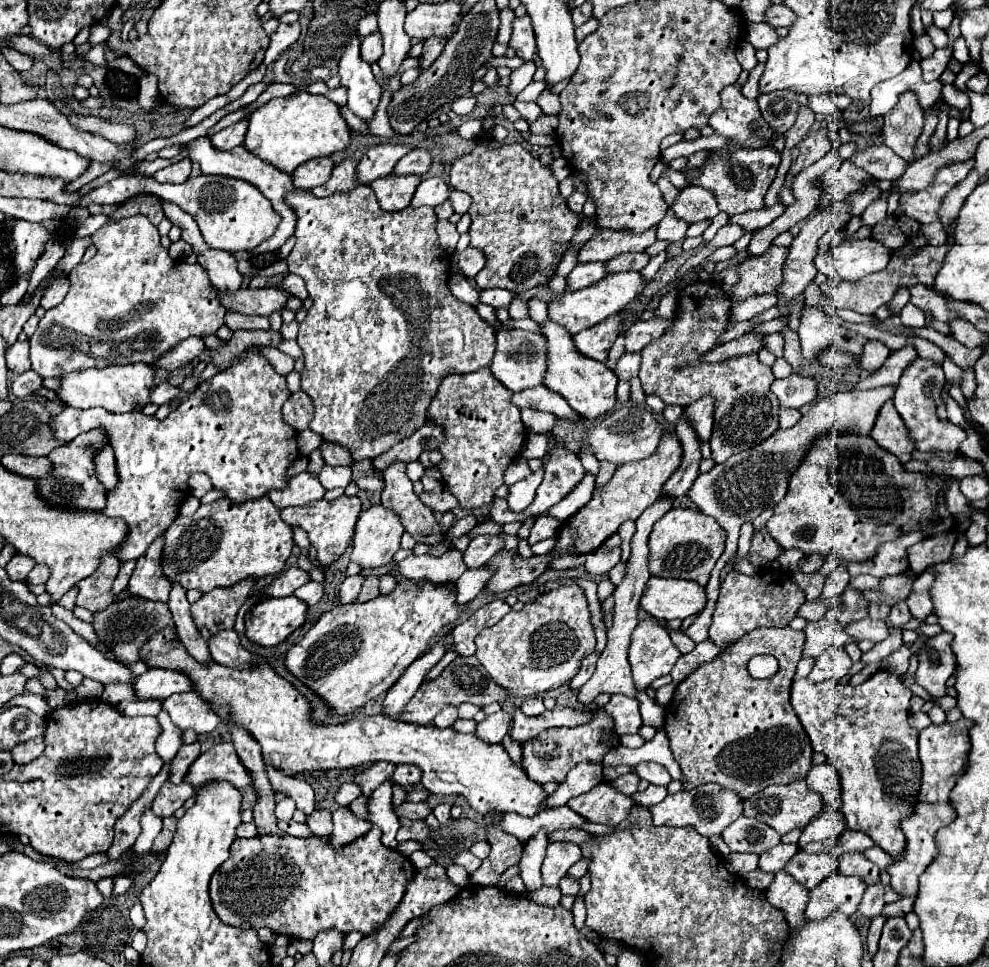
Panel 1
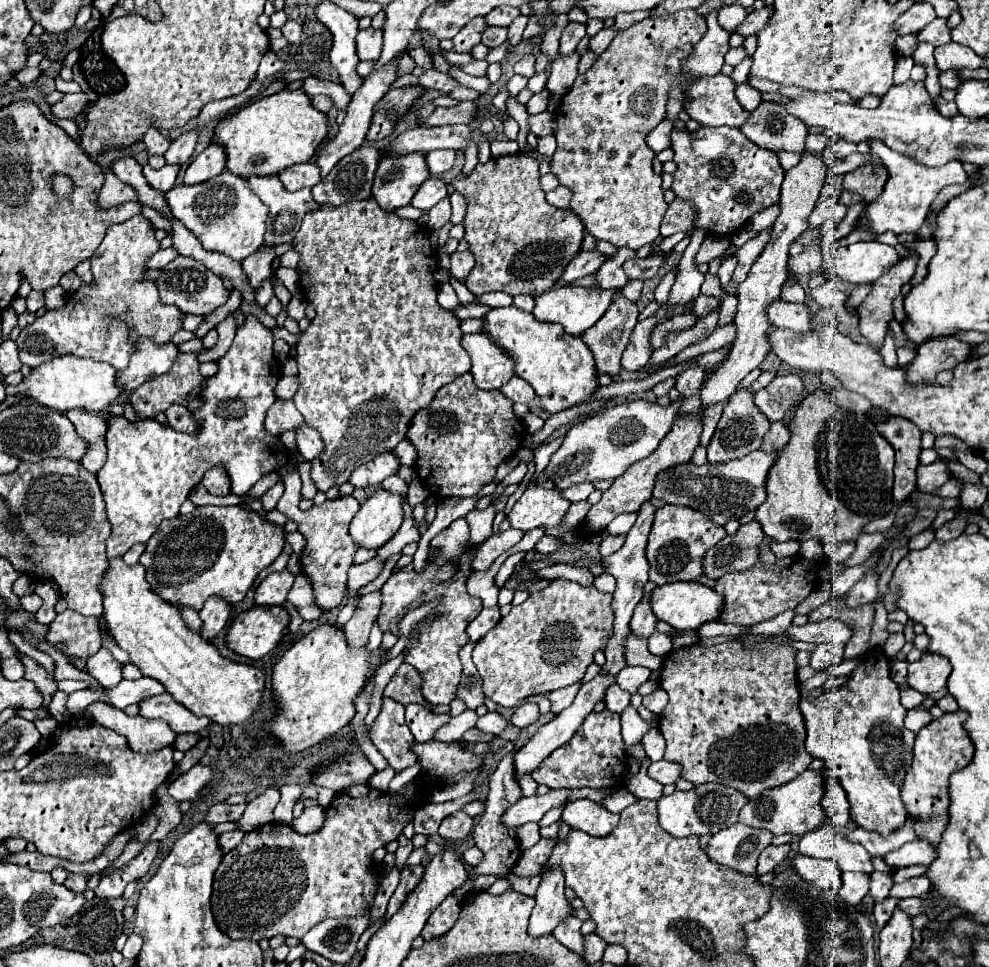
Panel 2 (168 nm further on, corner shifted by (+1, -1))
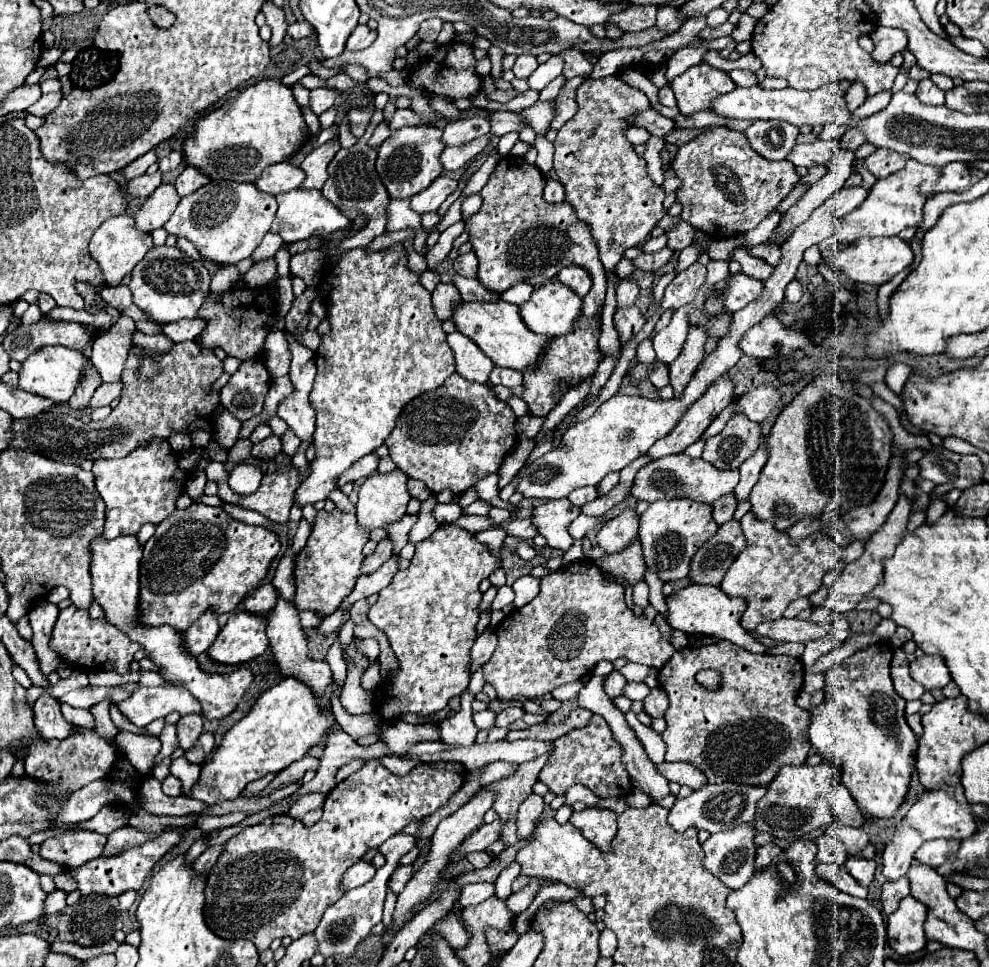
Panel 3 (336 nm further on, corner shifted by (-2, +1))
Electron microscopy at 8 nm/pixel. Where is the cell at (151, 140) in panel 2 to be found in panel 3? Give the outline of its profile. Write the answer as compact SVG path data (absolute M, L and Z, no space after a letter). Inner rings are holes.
M149 150L147 154L139 156L135 162L131 162L129 166L125 166L125 178L131 180L131 178L135 178L135 176L145 174L147 168L149 168L153 162L157 162L157 152L155 152L155 150Z

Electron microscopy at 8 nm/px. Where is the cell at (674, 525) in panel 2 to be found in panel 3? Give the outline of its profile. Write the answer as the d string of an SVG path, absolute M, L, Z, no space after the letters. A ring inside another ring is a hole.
M687 498L657 500L649 504L639 524L639 536L647 568L655 570L663 582L687 578L695 550L699 550L699 546L703 546L711 536L715 536L717 528L719 526L713 520L713 508L707 504L699 504Z

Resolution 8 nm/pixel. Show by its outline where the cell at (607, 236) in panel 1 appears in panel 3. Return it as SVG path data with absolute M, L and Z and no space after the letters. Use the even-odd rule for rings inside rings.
M567 266L557 276L565 286L575 290L579 296L585 296L591 290L591 276L581 266Z

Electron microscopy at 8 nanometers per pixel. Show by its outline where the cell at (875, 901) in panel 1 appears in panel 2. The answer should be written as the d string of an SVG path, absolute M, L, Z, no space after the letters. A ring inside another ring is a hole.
M872 872L870 876L870 894L874 896L874 900L884 900L888 898L888 892L890 888L894 886L894 880L892 880L892 872Z

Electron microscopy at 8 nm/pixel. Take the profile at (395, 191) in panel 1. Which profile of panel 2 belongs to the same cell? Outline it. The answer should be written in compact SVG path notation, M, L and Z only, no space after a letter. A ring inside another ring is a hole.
M388 152L376 170L372 198L382 210L396 210L410 204L424 180L430 178L424 152L392 154Z

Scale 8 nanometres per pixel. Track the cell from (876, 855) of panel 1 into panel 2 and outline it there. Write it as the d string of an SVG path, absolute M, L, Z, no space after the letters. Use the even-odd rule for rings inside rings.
M914 840L914 842L904 844L900 850L888 852L884 856L884 862L888 866L896 866L896 868L914 866L914 864L930 866L930 862L934 862L934 858L936 858L936 848L932 848L926 840L924 840L924 844L920 844L920 840Z

